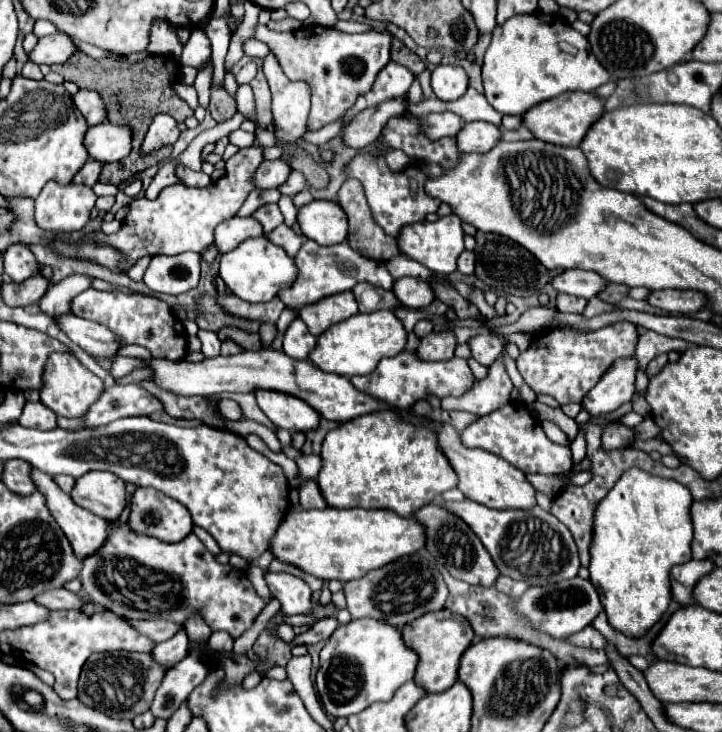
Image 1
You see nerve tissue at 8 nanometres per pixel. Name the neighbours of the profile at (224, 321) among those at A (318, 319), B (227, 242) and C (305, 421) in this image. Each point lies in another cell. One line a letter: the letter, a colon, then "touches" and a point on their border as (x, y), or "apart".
A: apart
B: apart
C: apart

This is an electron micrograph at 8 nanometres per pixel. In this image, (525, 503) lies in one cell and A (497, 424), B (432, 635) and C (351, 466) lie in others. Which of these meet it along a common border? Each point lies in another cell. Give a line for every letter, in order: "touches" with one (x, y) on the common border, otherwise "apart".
A: touches (491, 453)
B: apart
C: touches (447, 457)

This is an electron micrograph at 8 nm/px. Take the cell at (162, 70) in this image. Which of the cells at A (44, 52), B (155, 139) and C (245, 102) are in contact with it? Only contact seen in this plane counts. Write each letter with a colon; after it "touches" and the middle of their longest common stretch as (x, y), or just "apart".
A: touches (66, 60)
B: touches (165, 114)
C: apart

